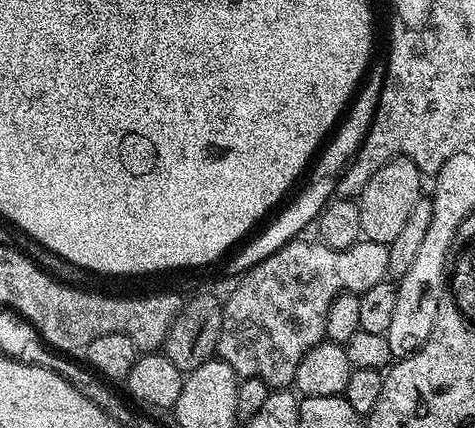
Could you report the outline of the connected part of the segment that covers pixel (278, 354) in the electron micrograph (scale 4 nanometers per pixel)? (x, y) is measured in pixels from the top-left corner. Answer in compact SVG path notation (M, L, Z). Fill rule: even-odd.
M295 240L289 242L286 246L282 246L272 256L268 256L259 262L257 266L253 266L241 275L238 287L231 292L227 298L224 298L222 307L222 327L220 328L220 340L218 341L217 357L221 361L226 362L238 375L239 379L259 378L270 388L286 388L293 383L294 373L300 364L300 360L312 349L317 342L323 341L326 338L326 317L328 316L328 308L332 308L332 300L336 300L336 296L343 292L347 294L357 294L361 296L365 290L372 288L372 284L383 281L387 277L386 269L388 268L388 252L389 245L384 242L367 242L359 240L356 245L347 250L337 250L336 248L328 248L320 240L314 242L302 242L303 240Z

